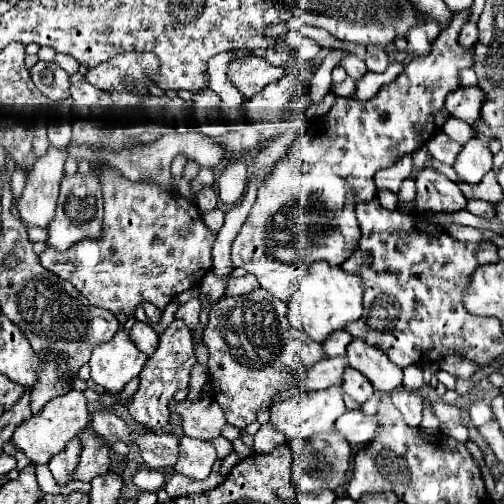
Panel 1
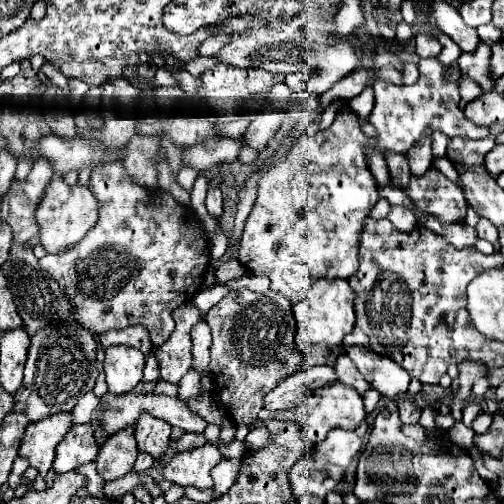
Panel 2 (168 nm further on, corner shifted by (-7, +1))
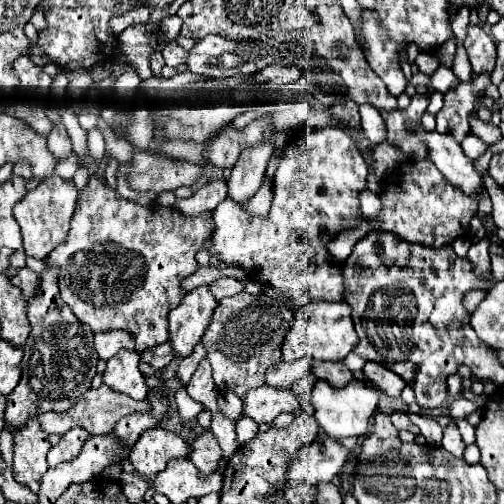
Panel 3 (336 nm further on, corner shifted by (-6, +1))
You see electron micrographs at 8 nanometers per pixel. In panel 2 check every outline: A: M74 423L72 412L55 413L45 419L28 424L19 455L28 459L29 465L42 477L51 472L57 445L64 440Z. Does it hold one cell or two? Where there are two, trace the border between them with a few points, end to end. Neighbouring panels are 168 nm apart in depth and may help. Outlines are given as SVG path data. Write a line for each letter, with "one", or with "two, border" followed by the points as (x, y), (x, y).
A: one

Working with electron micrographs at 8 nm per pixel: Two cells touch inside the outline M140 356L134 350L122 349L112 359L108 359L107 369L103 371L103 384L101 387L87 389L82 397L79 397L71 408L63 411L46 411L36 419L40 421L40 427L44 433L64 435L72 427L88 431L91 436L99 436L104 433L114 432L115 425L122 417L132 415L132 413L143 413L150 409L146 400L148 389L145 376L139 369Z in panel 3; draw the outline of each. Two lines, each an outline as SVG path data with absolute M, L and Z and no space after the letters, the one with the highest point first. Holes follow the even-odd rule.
M122 349L122 352L106 362L103 384L117 393L128 395L131 400L146 400L150 389L139 369L139 361L140 356L134 350Z
M101 384L101 387L87 389L82 397L79 397L71 408L63 411L46 411L39 415L36 419L40 421L40 427L43 428L44 433L64 435L65 432L71 430L72 427L88 431L91 436L99 436L104 433L114 432L115 425L122 417L132 415L132 413L143 413L150 409L147 400L134 401L128 395L117 393L107 385Z

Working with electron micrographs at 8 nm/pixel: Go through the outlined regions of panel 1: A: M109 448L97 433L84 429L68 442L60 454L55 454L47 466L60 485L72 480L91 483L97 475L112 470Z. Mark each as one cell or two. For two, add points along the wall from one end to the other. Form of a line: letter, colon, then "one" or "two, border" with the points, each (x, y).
A: two, border (77, 437), (82, 449), (72, 471), (72, 479)

